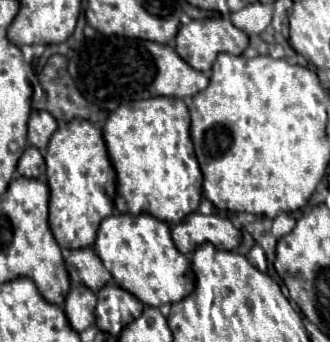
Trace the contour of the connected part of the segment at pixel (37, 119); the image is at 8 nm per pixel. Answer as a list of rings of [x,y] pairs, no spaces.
[[[33,110],[27,128],[29,128],[29,144],[43,150],[47,148],[51,134],[57,130],[57,122],[47,110]]]

